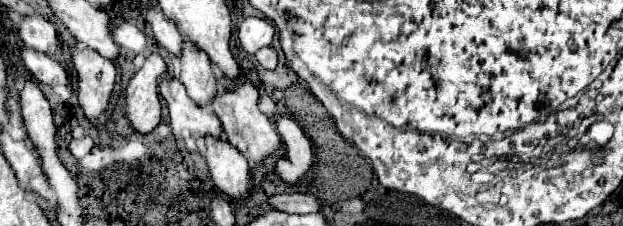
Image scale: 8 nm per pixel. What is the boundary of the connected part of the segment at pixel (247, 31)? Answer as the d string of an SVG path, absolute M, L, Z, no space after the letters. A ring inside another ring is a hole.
M245 18L237 30L237 36L245 52L255 54L259 48L271 46L275 28L263 18Z

